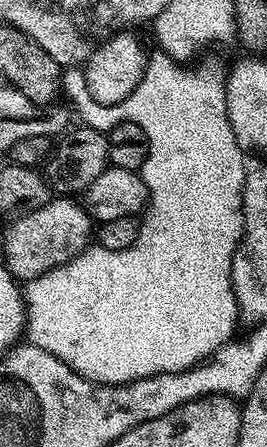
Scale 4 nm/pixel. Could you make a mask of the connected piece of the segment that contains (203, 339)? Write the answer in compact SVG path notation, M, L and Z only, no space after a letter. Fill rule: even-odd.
M156 51L156 54L147 58L144 66L144 74L138 83L138 87L134 87L134 91L128 97L121 101L119 105L100 105L94 98L88 94L87 91L79 91L72 97L72 101L76 104L78 112L84 116L84 119L92 119L88 117L112 117L116 121L129 121L130 123L138 123L138 127L142 127L142 131L146 131L146 139L148 140L148 158L146 163L138 171L140 176L144 179L144 186L148 189L148 203L146 206L146 214L148 213L148 221L141 220L139 222L136 238L130 247L126 247L120 251L110 251L109 249L101 249L99 247L89 247L72 257L65 262L64 265L56 265L50 271L46 271L41 277L35 277L32 281L27 282L26 288L22 293L22 300L26 306L26 337L31 344L42 347L42 351L50 351L50 355L54 355L58 359L62 359L62 363L66 363L66 367L73 369L78 375L82 375L87 381L94 382L95 385L126 385L129 381L137 381L143 377L153 377L159 373L177 373L183 369L193 369L194 366L200 364L202 361L207 361L212 354L217 353L223 345L227 345L229 341L233 340L234 325L238 323L238 314L236 312L236 300L234 299L234 291L232 290L232 256L238 247L238 243L244 234L244 204L242 203L242 191L244 190L244 174L246 172L246 154L240 148L238 139L234 139L234 131L230 127L230 119L226 115L226 87L224 86L226 80L225 66L220 66L216 61L208 61L205 65L200 65L197 69L191 69L188 63L181 63L177 58L171 57L170 54L163 51Z

